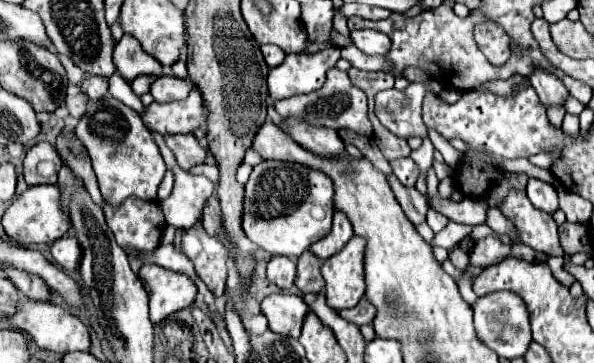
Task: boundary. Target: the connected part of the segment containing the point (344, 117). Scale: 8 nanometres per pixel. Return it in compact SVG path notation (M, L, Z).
M330 69L326 73L326 83L306 95L296 95L290 99L274 101L274 109L280 113L280 117L288 119L288 115L296 115L298 119L304 119L304 123L312 123L314 127L328 127L328 129L350 129L354 133L372 135L372 123L368 119L368 109L366 109L366 95L354 87L344 71Z

